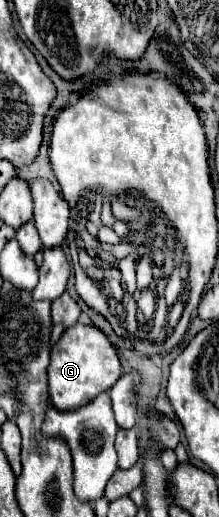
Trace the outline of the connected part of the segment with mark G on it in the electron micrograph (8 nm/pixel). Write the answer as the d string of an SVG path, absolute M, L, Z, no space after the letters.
M74 324L64 330L60 340L52 346L50 366L48 366L48 386L50 402L56 410L70 410L86 400L92 400L96 394L112 388L112 384L122 376L122 364L116 348L96 326Z

